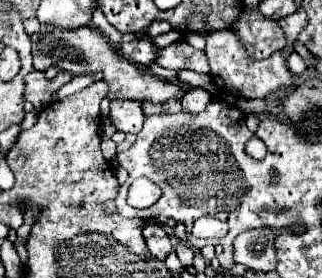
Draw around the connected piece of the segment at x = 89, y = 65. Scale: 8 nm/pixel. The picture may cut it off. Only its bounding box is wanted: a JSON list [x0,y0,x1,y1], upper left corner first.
[32,25,184,103]

